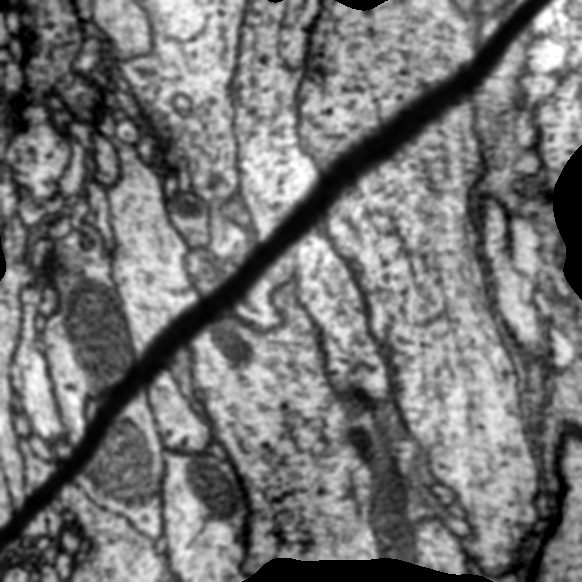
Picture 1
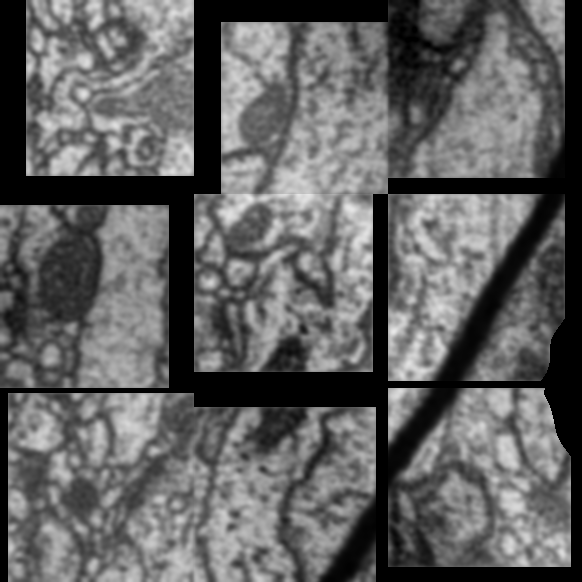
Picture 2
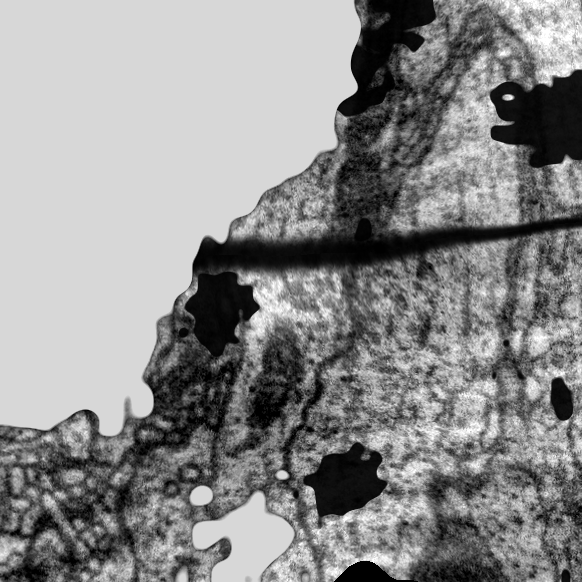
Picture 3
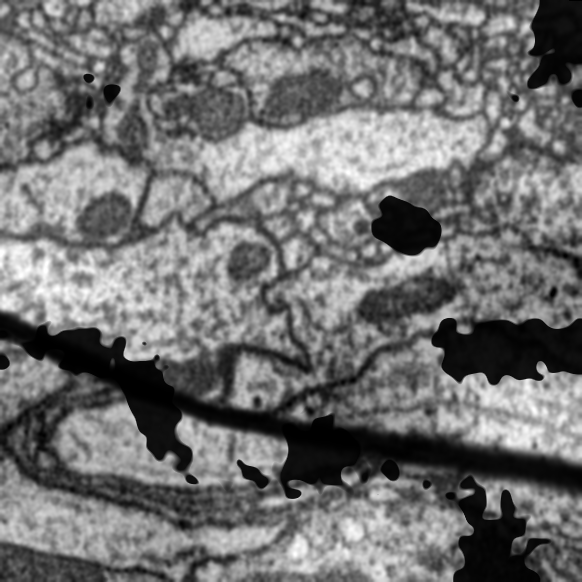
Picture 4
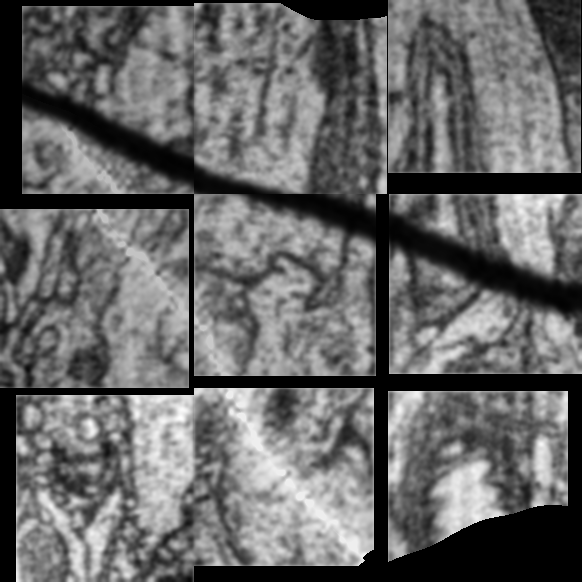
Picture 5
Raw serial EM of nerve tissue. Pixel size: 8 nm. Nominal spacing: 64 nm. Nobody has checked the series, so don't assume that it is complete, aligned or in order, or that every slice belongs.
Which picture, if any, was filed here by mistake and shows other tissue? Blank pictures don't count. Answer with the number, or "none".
none

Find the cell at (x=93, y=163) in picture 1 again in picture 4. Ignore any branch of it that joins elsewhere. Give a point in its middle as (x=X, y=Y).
(x=463, y=101)

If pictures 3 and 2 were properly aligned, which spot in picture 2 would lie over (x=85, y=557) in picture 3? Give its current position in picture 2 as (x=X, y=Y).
(x=91, y=562)

